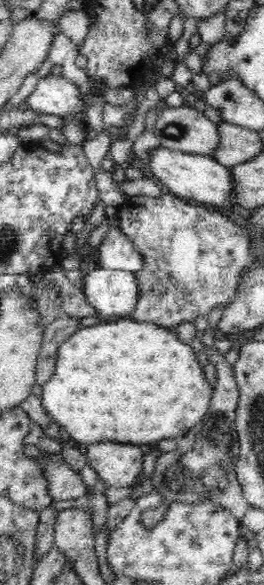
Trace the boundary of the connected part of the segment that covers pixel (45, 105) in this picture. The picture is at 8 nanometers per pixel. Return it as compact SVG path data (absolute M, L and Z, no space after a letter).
M47 75L39 79L35 89L26 98L26 104L37 113L63 117L76 115L82 119L86 112L84 94L76 85L62 76Z

